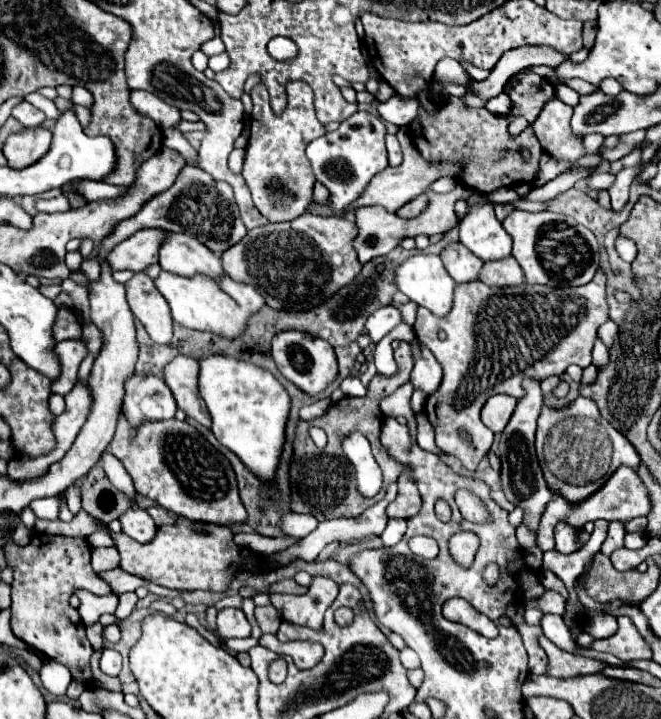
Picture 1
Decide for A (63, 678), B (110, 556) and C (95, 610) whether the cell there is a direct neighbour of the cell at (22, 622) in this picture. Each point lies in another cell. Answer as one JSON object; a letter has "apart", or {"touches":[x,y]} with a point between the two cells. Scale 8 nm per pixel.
{"A":{"touches":[60,663]},"B":{"touches":[91,562]},"C":{"touches":[91,593]}}

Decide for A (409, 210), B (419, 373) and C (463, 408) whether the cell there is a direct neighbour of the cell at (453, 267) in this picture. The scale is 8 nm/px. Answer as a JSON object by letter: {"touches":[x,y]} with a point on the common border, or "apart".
{"A":"apart","B":"apart","C":{"touches":[467,281]}}

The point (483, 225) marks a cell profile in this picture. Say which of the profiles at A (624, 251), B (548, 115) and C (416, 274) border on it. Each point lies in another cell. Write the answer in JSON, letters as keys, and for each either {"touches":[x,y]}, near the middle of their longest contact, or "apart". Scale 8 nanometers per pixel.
{"A":"apart","B":"apart","C":"apart"}

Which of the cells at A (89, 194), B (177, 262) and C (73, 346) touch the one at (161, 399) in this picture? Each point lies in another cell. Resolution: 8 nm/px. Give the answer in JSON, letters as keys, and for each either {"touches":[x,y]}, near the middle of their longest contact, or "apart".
{"A":"apart","B":"apart","C":"apart"}

